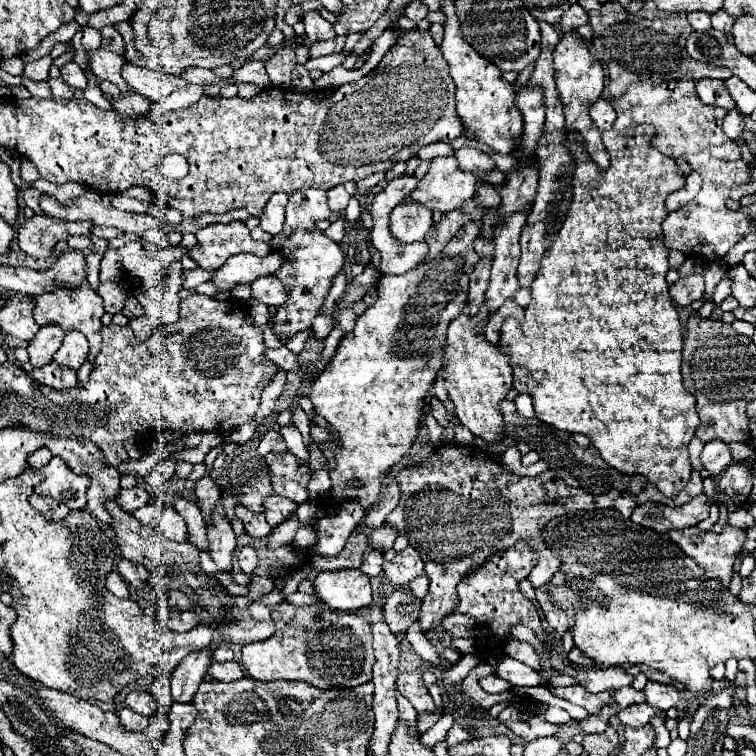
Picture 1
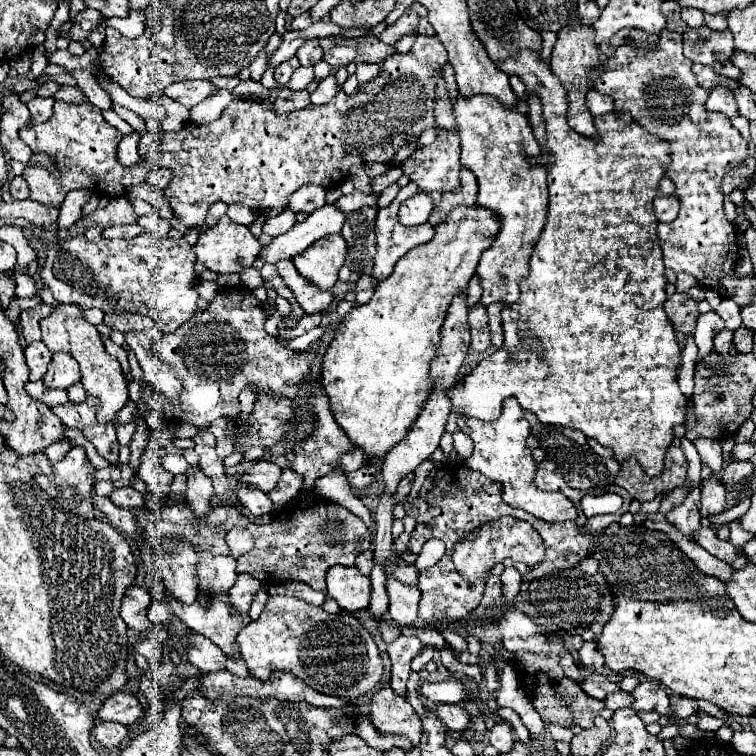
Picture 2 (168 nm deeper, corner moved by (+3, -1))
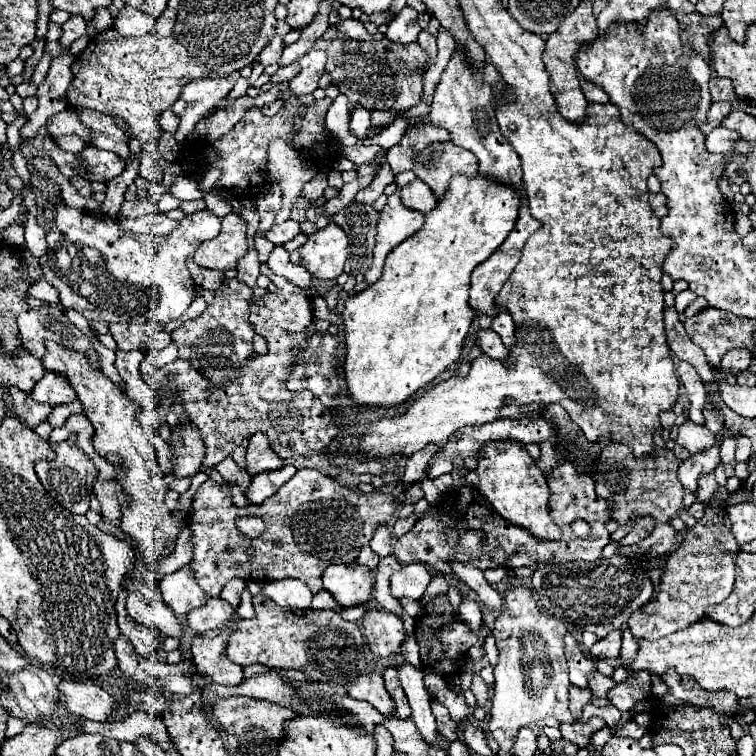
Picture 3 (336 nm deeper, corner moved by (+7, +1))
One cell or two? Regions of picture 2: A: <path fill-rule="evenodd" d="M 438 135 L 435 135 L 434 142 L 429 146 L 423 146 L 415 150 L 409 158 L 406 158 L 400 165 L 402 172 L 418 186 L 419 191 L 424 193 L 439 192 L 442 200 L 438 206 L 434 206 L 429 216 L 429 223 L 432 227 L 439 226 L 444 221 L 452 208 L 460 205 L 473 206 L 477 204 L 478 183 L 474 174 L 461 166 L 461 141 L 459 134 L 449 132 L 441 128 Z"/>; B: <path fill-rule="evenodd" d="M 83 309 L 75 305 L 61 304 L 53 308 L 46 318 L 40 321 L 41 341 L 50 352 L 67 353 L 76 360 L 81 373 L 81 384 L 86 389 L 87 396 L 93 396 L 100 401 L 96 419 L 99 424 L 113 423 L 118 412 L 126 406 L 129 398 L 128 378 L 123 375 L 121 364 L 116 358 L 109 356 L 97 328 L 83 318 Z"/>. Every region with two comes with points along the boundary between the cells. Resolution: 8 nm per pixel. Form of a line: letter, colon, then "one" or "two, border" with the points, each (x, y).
A: two, border (461, 166), (458, 187), (442, 194)
B: one

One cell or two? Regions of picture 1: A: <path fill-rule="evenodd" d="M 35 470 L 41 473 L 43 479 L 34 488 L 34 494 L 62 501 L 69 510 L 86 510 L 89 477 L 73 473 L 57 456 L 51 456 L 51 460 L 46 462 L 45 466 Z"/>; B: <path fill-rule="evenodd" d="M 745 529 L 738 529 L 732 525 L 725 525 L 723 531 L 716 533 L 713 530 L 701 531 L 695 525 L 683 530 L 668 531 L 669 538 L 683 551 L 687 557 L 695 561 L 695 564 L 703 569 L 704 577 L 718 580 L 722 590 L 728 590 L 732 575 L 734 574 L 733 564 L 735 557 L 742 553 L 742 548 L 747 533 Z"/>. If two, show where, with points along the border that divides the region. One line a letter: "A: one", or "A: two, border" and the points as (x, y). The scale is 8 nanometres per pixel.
A: one
B: one

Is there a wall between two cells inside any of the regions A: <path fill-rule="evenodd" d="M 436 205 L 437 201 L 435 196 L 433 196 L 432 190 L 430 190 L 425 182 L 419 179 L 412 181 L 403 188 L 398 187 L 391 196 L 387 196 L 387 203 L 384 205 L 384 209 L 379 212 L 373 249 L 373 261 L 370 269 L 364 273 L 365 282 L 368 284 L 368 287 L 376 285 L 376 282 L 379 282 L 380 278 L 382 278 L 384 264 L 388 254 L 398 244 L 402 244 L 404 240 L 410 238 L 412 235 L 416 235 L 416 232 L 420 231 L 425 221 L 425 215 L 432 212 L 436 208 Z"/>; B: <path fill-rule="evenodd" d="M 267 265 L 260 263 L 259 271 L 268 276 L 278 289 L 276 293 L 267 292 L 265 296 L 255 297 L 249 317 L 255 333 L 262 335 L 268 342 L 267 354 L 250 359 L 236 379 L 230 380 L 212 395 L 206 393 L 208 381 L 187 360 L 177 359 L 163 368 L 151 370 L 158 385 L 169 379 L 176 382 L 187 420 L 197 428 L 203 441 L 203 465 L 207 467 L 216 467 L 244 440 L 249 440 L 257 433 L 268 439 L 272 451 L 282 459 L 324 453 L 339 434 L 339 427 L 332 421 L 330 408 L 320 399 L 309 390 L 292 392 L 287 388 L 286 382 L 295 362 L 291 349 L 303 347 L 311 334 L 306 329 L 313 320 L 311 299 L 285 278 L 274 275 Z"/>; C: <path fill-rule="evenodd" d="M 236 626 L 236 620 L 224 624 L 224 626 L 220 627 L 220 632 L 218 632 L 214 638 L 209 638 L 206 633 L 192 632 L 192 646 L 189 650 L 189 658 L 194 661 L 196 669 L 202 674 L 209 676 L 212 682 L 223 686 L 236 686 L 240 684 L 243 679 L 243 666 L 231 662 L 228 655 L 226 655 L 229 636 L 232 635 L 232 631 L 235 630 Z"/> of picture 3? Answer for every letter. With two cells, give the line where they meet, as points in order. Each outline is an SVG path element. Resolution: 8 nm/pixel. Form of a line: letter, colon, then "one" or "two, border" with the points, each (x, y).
A: two, border (401, 188), (399, 191), (400, 202), (405, 207), (410, 207), (424, 215)
B: one
C: one

